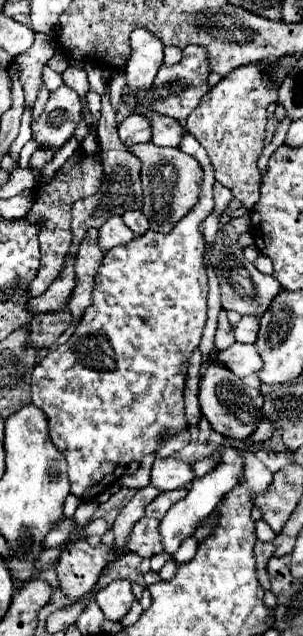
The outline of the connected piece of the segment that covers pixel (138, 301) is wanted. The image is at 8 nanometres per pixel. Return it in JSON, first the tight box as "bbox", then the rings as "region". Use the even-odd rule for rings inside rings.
{"bbox":[32,131,216,501],"region":[[[188,131],[180,149],[192,155],[204,173],[196,207],[168,235],[148,231],[128,245],[110,249],[96,275],[94,301],[84,311],[74,335],[64,345],[48,351],[32,369],[32,403],[44,411],[50,439],[68,461],[72,493],[82,501],[96,499],[126,473],[130,461],[142,461],[144,455],[164,445],[160,433],[168,431],[168,437],[172,437],[188,427],[184,417],[184,381],[192,351],[200,345],[208,297],[208,279],[202,261],[206,241],[198,225],[214,209],[212,187],[216,179],[206,149]]]}

